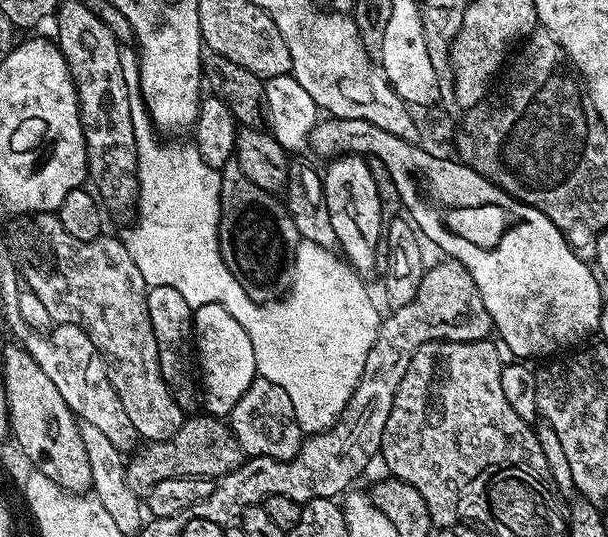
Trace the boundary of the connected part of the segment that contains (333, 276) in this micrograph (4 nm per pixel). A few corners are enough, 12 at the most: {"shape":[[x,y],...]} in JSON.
{"shape":[[121,63],[146,287],[225,306],[302,435],[331,429],[383,319],[333,250],[297,243],[251,300],[219,248],[220,170],[164,146]]}

